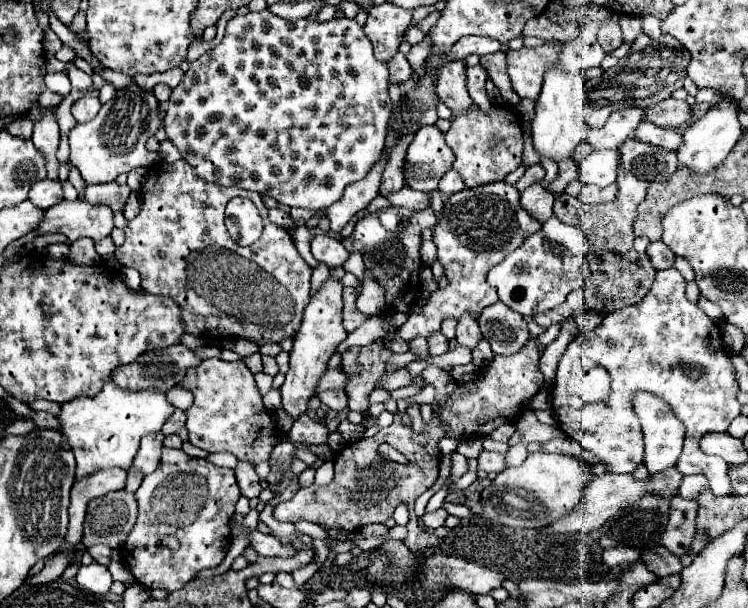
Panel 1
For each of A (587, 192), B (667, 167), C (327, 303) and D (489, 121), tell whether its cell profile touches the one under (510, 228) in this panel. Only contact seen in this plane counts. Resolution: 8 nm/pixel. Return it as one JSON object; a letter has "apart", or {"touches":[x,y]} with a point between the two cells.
{"A":"apart","B":"apart","C":"apart","D":{"touches":[485,183]}}

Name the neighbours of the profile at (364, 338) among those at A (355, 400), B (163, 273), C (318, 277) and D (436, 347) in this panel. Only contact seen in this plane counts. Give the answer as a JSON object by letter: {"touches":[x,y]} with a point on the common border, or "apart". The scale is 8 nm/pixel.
{"A":{"touches":[362,345]},"B":"apart","C":"apart","D":"apart"}

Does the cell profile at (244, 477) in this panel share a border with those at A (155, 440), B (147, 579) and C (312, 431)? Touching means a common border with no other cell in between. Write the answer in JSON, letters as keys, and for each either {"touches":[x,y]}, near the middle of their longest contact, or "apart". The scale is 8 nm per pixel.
{"A":"apart","B":{"touches":[236,482]},"C":"apart"}

